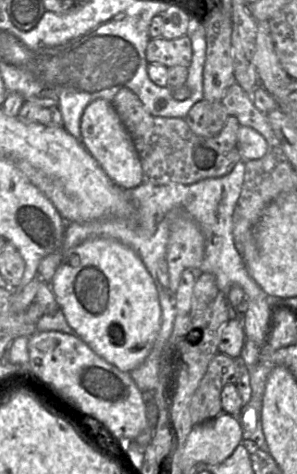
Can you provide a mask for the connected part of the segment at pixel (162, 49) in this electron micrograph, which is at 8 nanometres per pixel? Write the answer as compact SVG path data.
M188 35L167 40L163 37L153 38L146 48L148 63L160 63L166 67L189 67L192 60L192 46Z

